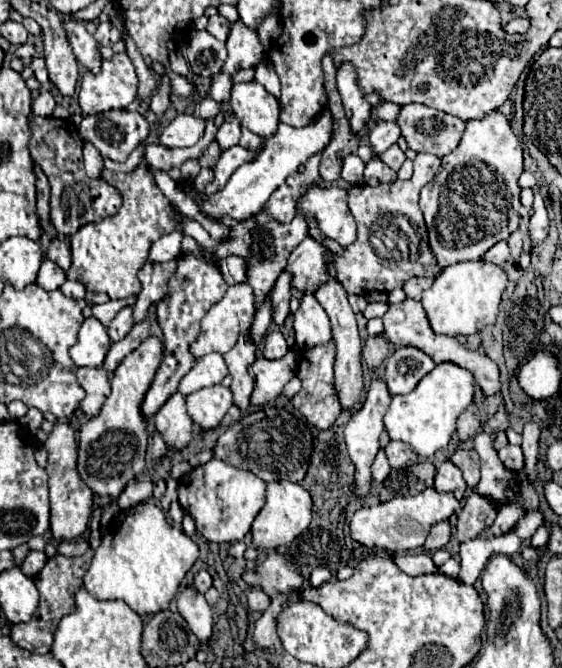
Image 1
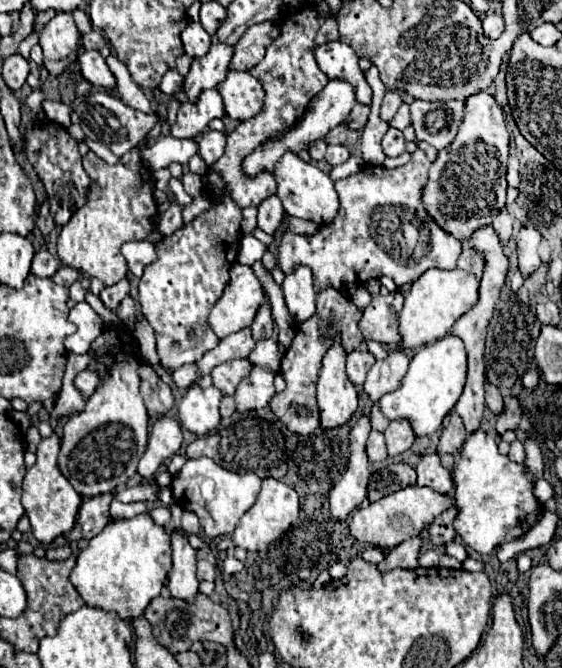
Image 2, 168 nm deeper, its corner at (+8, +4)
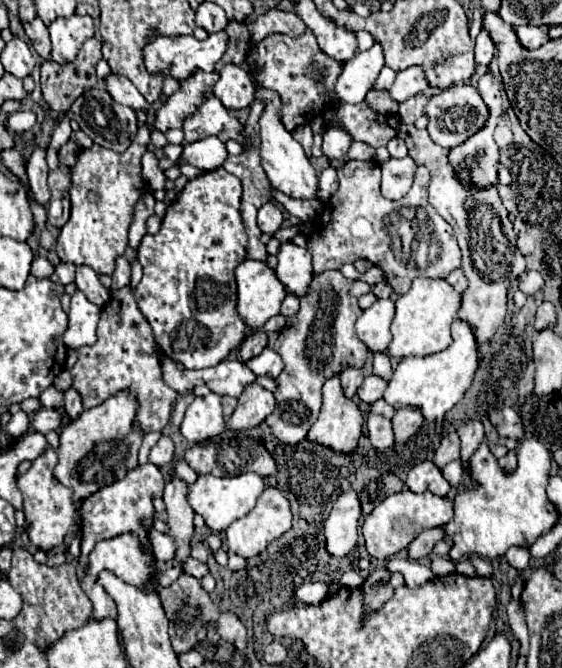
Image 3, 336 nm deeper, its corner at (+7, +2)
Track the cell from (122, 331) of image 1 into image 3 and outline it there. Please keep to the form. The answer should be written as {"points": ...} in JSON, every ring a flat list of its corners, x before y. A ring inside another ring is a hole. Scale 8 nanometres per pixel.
{"points":[[124,257,116,259,116,271,112,275,112,291,118,291,118,287,126,287,130,285,130,263]]}

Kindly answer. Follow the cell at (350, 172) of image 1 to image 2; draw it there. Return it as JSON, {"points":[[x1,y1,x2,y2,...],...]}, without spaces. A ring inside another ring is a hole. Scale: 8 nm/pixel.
{"points":[[327,145,327,151,325,151,325,159,329,165,341,165,349,159,349,149,343,147,343,145]]}

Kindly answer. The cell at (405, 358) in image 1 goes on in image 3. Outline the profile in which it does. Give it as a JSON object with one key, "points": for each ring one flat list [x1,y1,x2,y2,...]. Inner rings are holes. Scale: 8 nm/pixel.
{"points":[[368,375,362,383,362,387,358,389,358,397,364,401,364,403,374,403,378,399,382,399,384,391,388,387,388,381,378,377,378,375]]}

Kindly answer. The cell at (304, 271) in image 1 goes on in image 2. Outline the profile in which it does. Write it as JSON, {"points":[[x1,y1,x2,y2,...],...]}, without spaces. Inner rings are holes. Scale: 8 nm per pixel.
{"points":[[417,149,411,153,411,161,397,169,387,169,381,165,363,165,355,175,349,175,345,179,335,181,335,191,339,195,339,211,337,217,321,225,317,235,297,235,287,231,279,243,279,265,283,273,289,273,297,261,301,265,309,265,315,277,315,289,321,291,325,285,333,285,335,289,341,289,341,283,365,283,369,277,381,277,387,275,395,281,397,287,405,283,413,283,419,279,427,269,453,269,457,265,457,259,461,255,461,241,455,239,451,233,443,231,435,219,425,211,423,207,423,187,427,183,427,171,431,167,431,161],[405,225,415,225,419,231,419,239,415,245,409,245,405,239]]}

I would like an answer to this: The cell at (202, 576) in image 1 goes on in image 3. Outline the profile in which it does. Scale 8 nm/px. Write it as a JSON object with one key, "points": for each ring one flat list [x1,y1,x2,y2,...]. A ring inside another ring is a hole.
{"points":[[190,557,190,559,186,561,186,565,184,565,184,573,192,575,192,577,196,577,196,579,202,579,202,577,206,577,206,575,210,573,210,569,208,569,206,563]]}

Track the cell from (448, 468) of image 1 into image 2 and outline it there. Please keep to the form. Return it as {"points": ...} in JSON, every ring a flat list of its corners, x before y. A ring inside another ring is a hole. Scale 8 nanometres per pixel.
{"points":[[425,455,419,465,415,467,417,471,417,485,419,487,431,487,437,493,451,493,453,491,453,477,451,471,445,469,439,461,439,455]]}

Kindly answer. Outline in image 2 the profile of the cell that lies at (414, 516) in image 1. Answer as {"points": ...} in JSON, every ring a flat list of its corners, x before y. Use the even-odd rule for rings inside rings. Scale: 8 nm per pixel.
{"points":[[409,485,405,489,399,489,375,503,371,503,369,507,361,507,351,515,351,535,359,541,359,543,367,543,379,549,393,549,399,543,417,537,439,513,447,511,449,507,453,507,453,499,449,499,447,495,441,495,429,487,417,487,417,485]]}

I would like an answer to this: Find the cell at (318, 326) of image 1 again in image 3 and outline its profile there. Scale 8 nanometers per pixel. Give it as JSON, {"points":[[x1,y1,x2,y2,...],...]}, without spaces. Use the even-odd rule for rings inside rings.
{"points":[[292,241,280,245,276,275,286,287,288,295,302,297,308,295,312,283,312,255,306,249,300,249]]}

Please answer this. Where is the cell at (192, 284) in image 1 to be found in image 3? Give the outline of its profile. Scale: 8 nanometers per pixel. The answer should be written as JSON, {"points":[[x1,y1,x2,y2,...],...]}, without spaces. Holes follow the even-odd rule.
{"points":[[222,167,190,179,178,199,168,207,160,231,156,235,144,235,138,249,138,261,144,269,144,277,134,293,136,303,150,323,160,349,174,361,182,363,186,369,204,369,218,365,252,331,236,313,234,269,246,259,248,245,240,217,240,195,240,179,230,175]]}

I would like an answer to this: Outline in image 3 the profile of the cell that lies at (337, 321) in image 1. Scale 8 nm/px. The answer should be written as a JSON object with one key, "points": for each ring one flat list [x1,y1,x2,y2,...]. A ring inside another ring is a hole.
{"points":[[338,375,326,379,322,387,320,417,308,431,308,439,332,447,334,451,350,453,358,445,362,423,362,411,344,395]]}

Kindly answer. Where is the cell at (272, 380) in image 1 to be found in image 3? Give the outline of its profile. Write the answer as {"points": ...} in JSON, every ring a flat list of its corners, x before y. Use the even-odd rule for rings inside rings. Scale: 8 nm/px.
{"points":[[256,381,250,383,238,397,238,407,228,419,230,429,248,429,260,425,276,407,276,397,272,391,260,387]]}

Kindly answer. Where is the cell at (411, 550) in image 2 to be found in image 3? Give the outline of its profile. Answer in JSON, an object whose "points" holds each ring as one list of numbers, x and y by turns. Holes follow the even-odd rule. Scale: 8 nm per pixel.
{"points":[[376,567,370,571,366,577,362,591,364,591,364,607,368,611,376,611,388,601,394,593,396,587,404,585,404,575,402,573,392,573,386,567]]}

